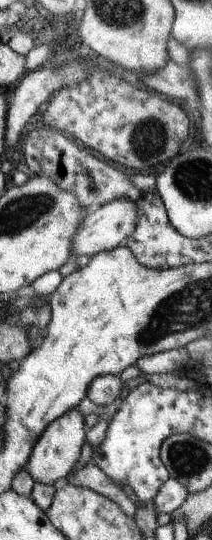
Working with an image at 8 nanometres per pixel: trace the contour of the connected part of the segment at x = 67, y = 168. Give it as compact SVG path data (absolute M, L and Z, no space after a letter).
M45 125L29 132L22 145L26 161L22 168L30 176L36 174L52 178L61 190L76 191L79 202L86 211L97 209L106 202L122 196L130 198L131 201L142 197L142 192L132 187L132 183L128 181L129 176L124 174L123 168L118 171L114 165L92 155L90 149L84 147L82 143L52 126Z

